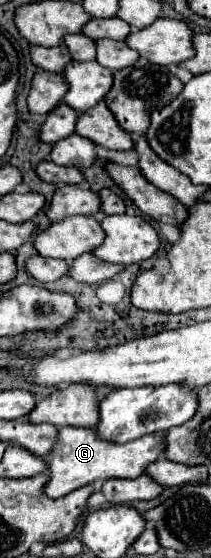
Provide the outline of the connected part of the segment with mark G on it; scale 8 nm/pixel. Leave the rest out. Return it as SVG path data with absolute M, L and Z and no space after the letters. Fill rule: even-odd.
M63 426L59 428L57 448L53 448L49 456L45 456L45 460L49 462L49 476L51 476L49 484L45 486L45 494L49 498L61 498L95 480L141 476L145 468L155 460L159 460L163 454L165 454L165 438L159 434L147 434L127 444L117 444L99 438L95 428Z

